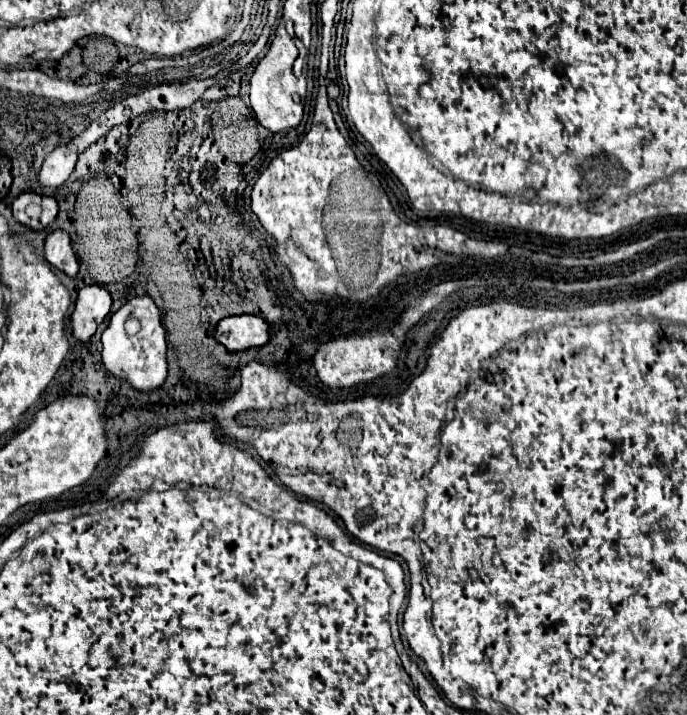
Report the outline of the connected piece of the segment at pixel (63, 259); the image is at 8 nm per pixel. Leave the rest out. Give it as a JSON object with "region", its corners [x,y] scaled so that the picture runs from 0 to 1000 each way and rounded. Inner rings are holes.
{"region":[[[80,320],[68,329],[66,359],[77,373],[98,382],[100,387],[109,387],[115,379],[115,368],[112,368],[112,357],[106,351],[106,343],[103,343],[103,331],[92,320]]]}

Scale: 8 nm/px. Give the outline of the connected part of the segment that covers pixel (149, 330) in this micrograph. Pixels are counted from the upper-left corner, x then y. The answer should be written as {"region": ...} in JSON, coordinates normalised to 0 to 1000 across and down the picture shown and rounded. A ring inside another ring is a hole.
{"region":[[[217,413],[194,415],[170,438],[164,438],[159,446],[159,455],[153,457],[153,463],[147,469],[147,477],[150,477],[150,508],[153,508],[153,513],[164,524],[179,527],[197,544],[217,550],[217,547],[229,544],[231,538],[237,538],[237,533],[243,530],[240,460],[234,455],[234,438]],[[188,443],[197,443],[205,449],[205,460],[197,469],[185,469],[185,463],[182,463],[182,449]]]}

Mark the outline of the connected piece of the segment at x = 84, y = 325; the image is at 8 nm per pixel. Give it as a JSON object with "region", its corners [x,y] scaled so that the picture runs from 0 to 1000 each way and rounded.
{"region":[[[124,399],[109,421],[103,441],[106,469],[112,477],[130,477],[141,455],[159,441],[162,410],[147,399]]]}

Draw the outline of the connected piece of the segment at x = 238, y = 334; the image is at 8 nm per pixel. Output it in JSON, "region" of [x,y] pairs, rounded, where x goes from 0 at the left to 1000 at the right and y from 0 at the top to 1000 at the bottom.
{"region":[[[345,441],[319,449],[316,477],[333,491],[354,491],[362,485],[380,485],[392,477],[392,452],[374,441]]]}

